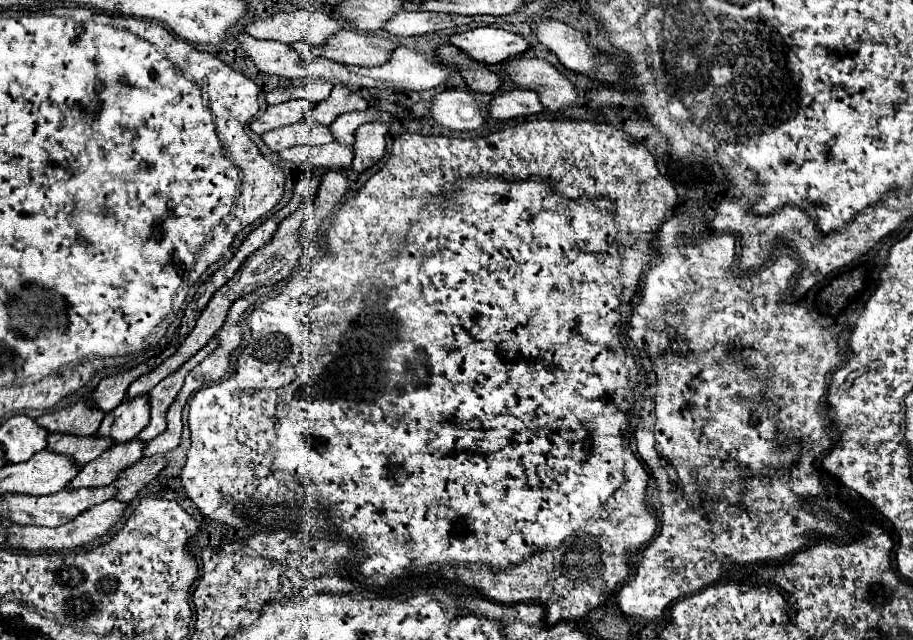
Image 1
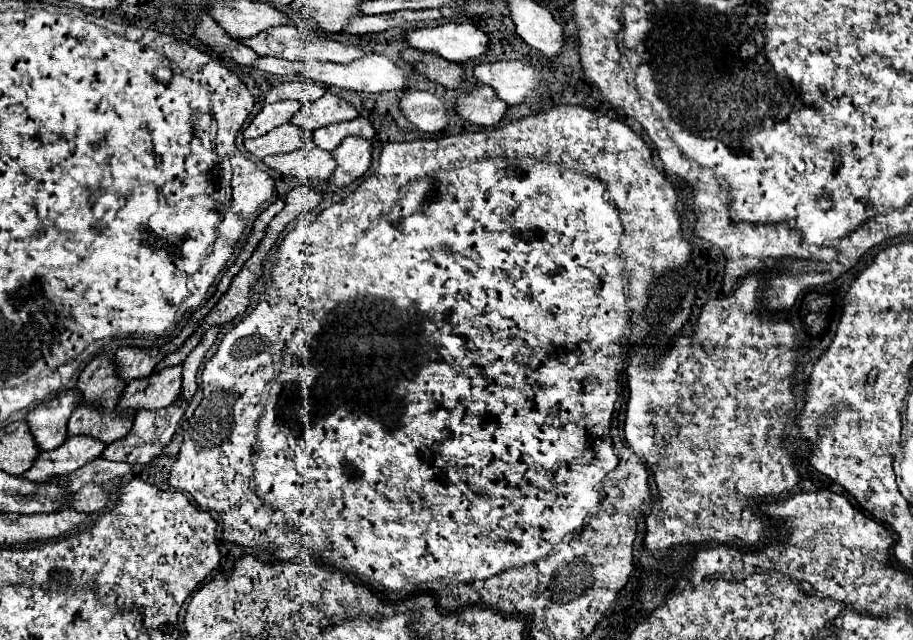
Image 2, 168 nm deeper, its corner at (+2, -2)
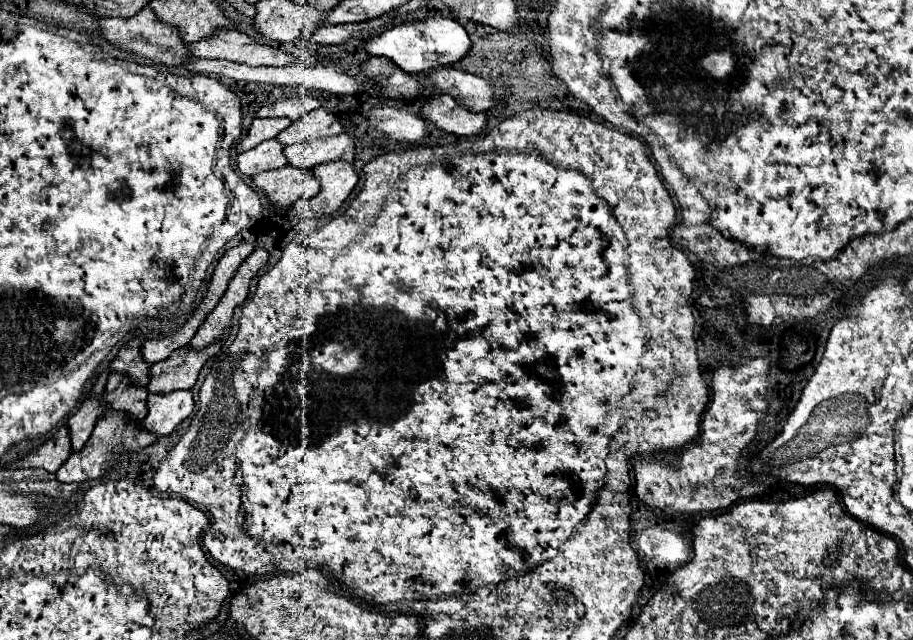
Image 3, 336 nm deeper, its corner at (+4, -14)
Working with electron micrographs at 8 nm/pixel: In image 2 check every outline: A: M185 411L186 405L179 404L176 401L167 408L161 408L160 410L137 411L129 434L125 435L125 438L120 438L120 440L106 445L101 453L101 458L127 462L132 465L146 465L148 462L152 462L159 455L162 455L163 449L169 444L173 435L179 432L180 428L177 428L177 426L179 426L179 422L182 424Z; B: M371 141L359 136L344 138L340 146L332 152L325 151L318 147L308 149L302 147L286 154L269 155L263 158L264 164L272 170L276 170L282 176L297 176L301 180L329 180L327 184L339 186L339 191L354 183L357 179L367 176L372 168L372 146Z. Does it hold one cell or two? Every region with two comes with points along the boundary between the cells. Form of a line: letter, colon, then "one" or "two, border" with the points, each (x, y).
A: one
B: two, border (331, 152), (336, 162), (336, 167), (329, 180)

